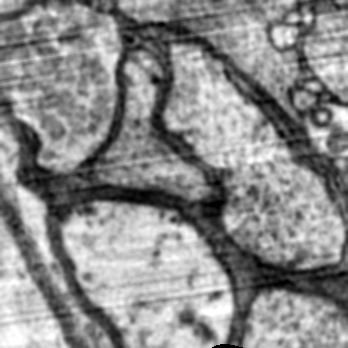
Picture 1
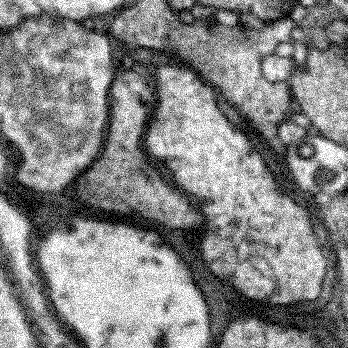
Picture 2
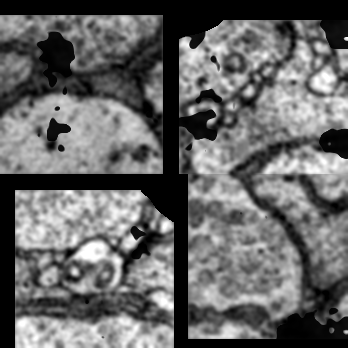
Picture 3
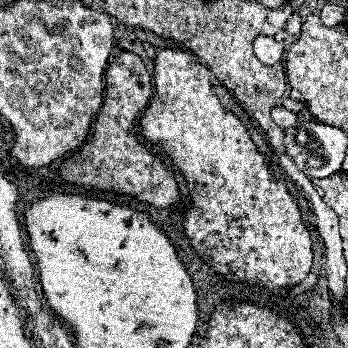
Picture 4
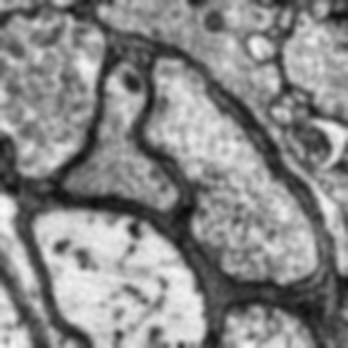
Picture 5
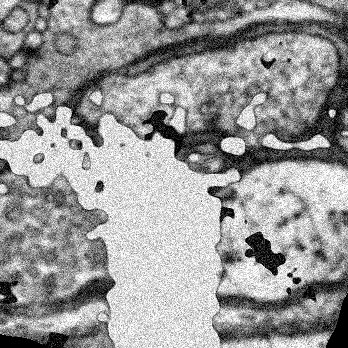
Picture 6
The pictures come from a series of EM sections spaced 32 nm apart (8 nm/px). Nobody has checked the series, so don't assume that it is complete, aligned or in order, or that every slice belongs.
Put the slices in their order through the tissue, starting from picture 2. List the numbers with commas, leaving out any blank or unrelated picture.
2, 1, 3, 4, 5, 6

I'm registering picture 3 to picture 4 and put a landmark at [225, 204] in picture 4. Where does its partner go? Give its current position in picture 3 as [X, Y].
[62, 24]

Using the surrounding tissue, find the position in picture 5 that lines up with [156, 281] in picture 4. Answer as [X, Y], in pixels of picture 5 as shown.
[166, 286]

